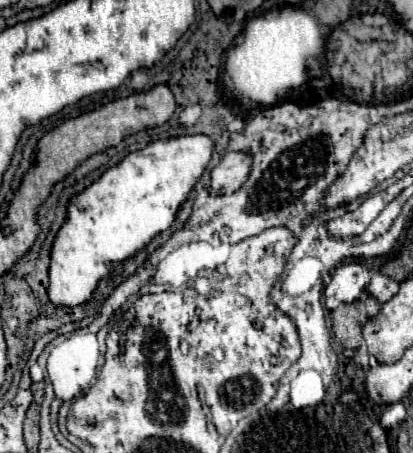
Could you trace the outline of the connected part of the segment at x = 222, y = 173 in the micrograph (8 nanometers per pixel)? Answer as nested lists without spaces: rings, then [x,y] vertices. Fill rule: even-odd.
[[[226,152],[220,164],[212,170],[212,192],[232,194],[248,178],[252,166],[252,156],[248,152]]]

